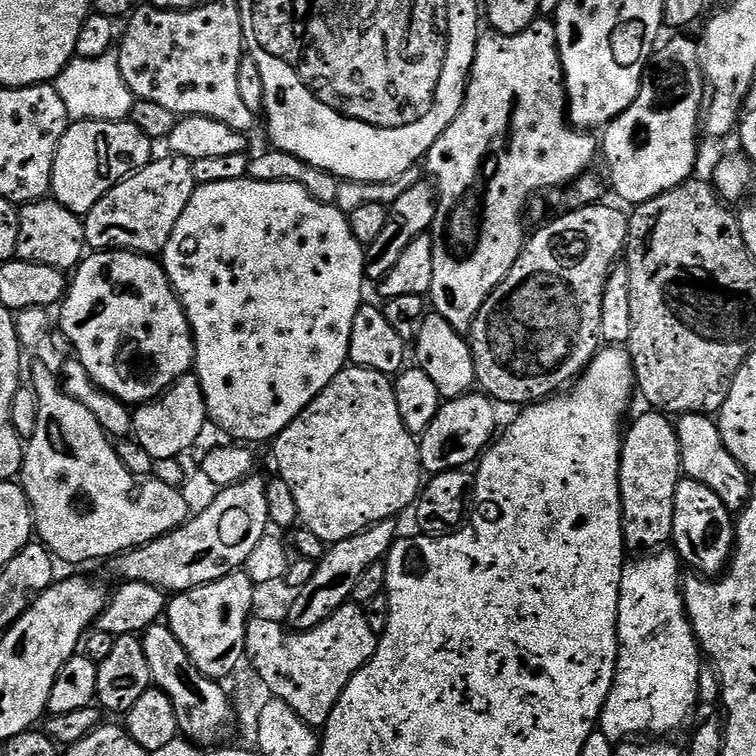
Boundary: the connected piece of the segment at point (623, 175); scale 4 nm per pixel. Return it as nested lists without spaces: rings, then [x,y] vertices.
[[[688,34],[673,35],[676,37],[661,52],[659,49],[655,53],[655,62],[649,63],[646,69],[644,81],[638,90],[638,98],[634,98],[632,105],[603,129],[602,160],[604,156],[608,163],[607,183],[610,188],[612,183],[613,190],[625,200],[625,205],[645,204],[648,200],[661,196],[663,192],[674,190],[674,186],[693,179],[696,155],[700,152],[702,113],[706,108],[706,79],[697,41],[695,44],[690,37],[684,35]]]

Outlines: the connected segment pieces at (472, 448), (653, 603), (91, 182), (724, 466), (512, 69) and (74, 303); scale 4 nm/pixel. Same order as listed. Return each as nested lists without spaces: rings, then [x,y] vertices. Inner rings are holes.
[[[473,390],[466,396],[441,403],[434,422],[419,437],[420,467],[425,473],[464,470],[475,465],[497,435],[496,408],[489,397]]]
[[[652,550],[629,559],[624,566],[616,633],[620,649],[616,659],[616,677],[600,715],[598,730],[614,742],[629,738],[664,738],[667,732],[676,732],[692,716],[700,699],[699,682],[702,675],[700,643],[688,620],[682,587],[682,561],[675,551]]]
[[[78,120],[69,123],[52,171],[51,199],[81,218],[114,186],[154,159],[154,141],[128,120]]]
[[[690,412],[675,421],[678,442],[680,443],[680,466],[683,475],[690,480],[702,482],[702,486],[710,486],[724,505],[733,512],[743,512],[748,504],[750,494],[754,491],[750,474],[736,459],[730,450],[726,450],[726,442],[722,442],[719,423],[711,415]]]
[[[538,18],[526,30],[522,30],[513,36],[503,36],[501,32],[481,35],[476,41],[476,57],[472,63],[472,75],[468,78],[468,89],[464,91],[464,101],[460,107],[460,113],[446,126],[446,130],[430,146],[426,157],[428,172],[431,183],[436,189],[436,221],[432,223],[430,235],[432,238],[432,249],[434,250],[434,282],[430,293],[431,307],[439,316],[446,318],[454,330],[461,334],[468,334],[472,331],[472,323],[476,321],[478,310],[490,298],[490,294],[510,274],[514,262],[518,262],[520,251],[524,249],[526,243],[526,231],[524,232],[524,207],[528,204],[528,199],[535,192],[540,192],[543,188],[560,188],[577,180],[585,172],[593,167],[592,159],[598,156],[598,140],[595,135],[573,126],[568,118],[568,92],[564,89],[564,68],[560,65],[560,51],[556,41],[556,26],[551,19]]]
[[[96,250],[91,254],[85,255],[75,269],[74,275],[71,277],[70,283],[66,288],[66,295],[59,305],[60,311],[60,328],[64,331],[66,339],[72,343],[75,359],[82,362],[82,366],[90,374],[90,378],[102,390],[106,390],[110,394],[114,394],[118,399],[124,401],[129,406],[139,406],[147,404],[148,401],[156,399],[164,389],[172,384],[172,376],[182,378],[189,375],[193,371],[196,362],[196,347],[192,341],[192,327],[186,318],[184,308],[180,304],[180,300],[176,297],[176,292],[172,288],[171,282],[168,281],[168,275],[164,273],[163,263],[159,259],[151,256],[142,256],[139,252],[125,252],[123,250]]]

